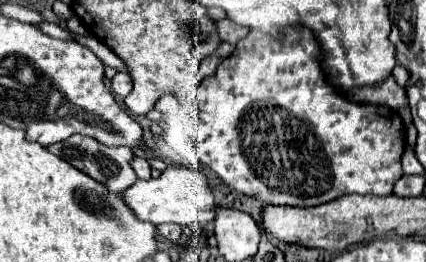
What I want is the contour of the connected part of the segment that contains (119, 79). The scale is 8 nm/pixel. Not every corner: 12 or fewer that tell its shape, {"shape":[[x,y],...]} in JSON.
{"shape":[[116,73],[110,87],[125,98],[132,91],[128,73]]}

